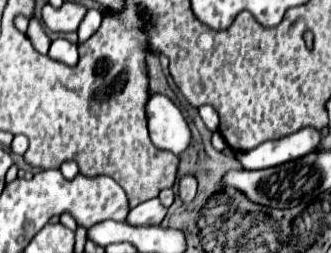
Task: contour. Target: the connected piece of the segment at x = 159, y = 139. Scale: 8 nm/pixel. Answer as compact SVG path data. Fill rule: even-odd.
M150 93L146 101L146 121L150 139L158 149L180 155L190 145L188 123L166 95Z

